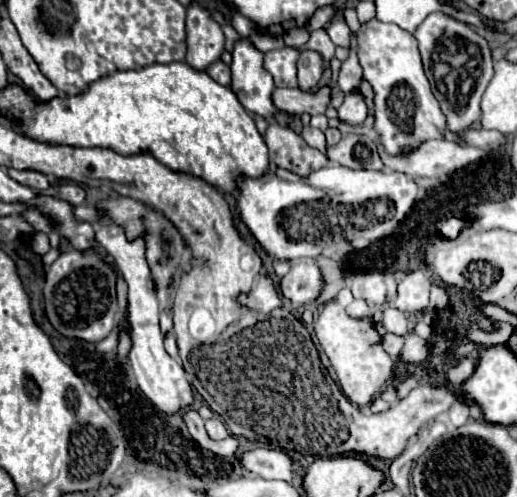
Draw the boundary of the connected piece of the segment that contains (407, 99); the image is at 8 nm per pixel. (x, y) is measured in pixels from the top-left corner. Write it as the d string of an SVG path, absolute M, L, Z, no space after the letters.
M371 19L357 31L357 57L363 67L363 79L375 93L373 129L379 141L383 141L387 153L415 149L419 141L443 139L443 133L447 131L447 117L443 117L439 101L435 101L431 85L423 73L417 41L411 33L393 23Z

